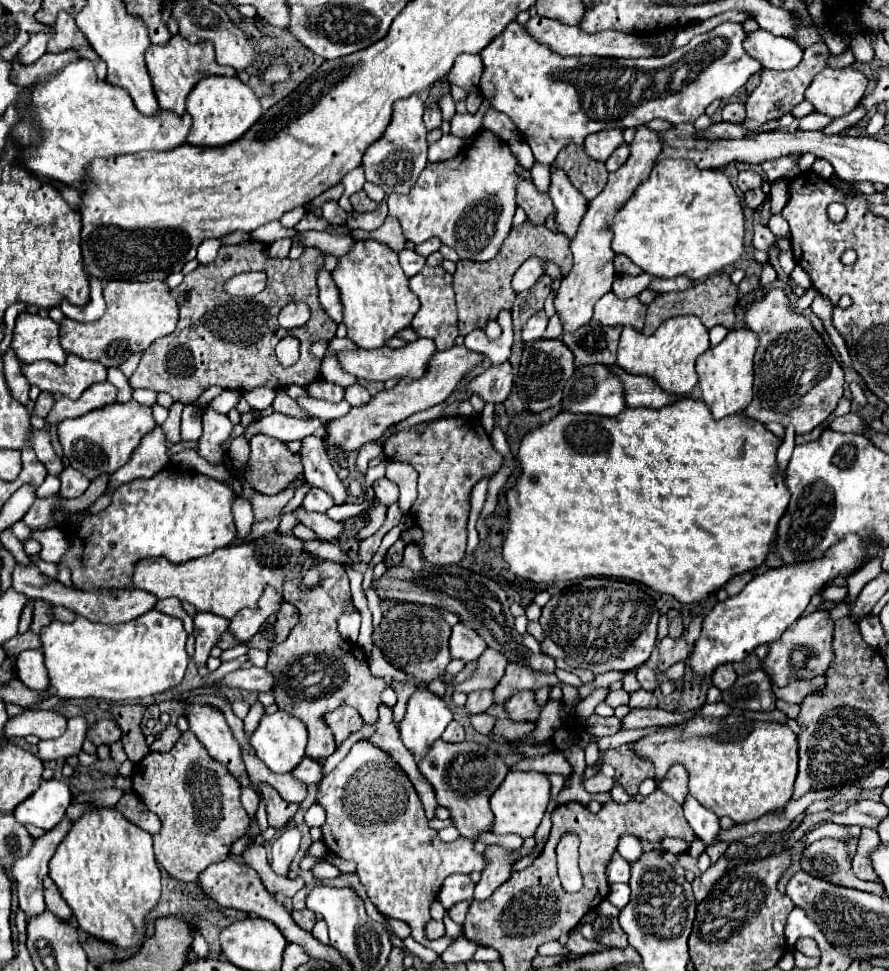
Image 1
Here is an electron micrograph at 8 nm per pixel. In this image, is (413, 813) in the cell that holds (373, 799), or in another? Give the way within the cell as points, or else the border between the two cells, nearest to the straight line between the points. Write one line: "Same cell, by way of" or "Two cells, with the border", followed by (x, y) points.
Same cell, by way of (405, 817)

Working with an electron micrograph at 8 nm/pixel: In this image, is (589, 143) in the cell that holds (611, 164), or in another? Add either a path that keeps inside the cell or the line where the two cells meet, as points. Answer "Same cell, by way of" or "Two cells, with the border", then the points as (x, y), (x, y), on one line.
Two cells, with the border (605, 162), (610, 157), (610, 154), (612, 154), (612, 152), (614, 152), (614, 150), (618, 148), (618, 146), (624, 145), (625, 141)

